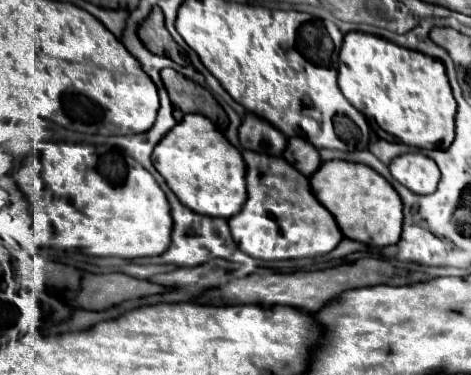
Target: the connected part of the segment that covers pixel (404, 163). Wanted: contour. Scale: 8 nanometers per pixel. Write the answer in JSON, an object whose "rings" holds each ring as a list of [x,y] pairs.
{"rings":[[[421,153],[395,157],[389,165],[389,171],[401,185],[419,195],[429,195],[439,185],[439,169],[435,161]]]}

